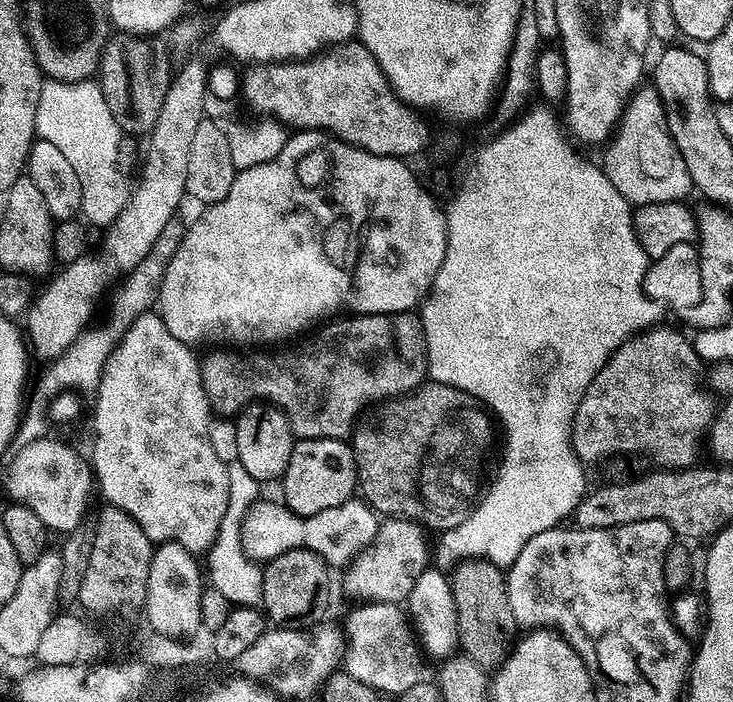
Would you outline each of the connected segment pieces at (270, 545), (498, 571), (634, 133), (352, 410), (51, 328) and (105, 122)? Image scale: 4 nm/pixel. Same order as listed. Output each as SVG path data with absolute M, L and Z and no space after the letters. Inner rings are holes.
M362 498L347 500L340 506L322 510L319 514L301 517L283 503L257 501L243 522L242 544L246 554L257 562L273 560L278 554L296 548L308 548L322 556L329 567L351 565L365 549L372 545L379 532L380 520L368 502Z
M467 558L451 569L450 583L457 608L459 647L482 665L503 664L518 632L508 597L505 569L483 558Z
M643 87L629 101L624 118L611 143L607 145L608 157L602 160L604 173L614 182L614 190L628 199L629 204L683 201L687 192L693 191L690 170L674 146L668 129L664 104L655 87ZM609 147L609 148L608 148Z
M383 312L373 316L352 314L325 323L320 330L317 336L309 335L304 338L309 340L296 342L301 344L293 343L279 350L248 350L245 356L239 356L236 350L209 351L212 353L202 360L202 376L213 409L217 413L236 414L253 402L271 402L286 414L293 437L301 440L344 440L351 437L361 419L360 408L367 409L403 397L425 383L428 359L419 315L412 312Z
M84 255L74 262L63 265L59 269L61 272L45 286L39 289L38 295L31 302L31 307L26 312L28 318L28 332L26 328L26 340L31 351L36 352L45 362L53 362L63 355L72 343L89 327L88 319L92 316L92 311L96 308L96 298L104 286L104 268L96 260L91 260L91 255Z
M95 79L80 80L77 84L67 84L61 80L44 83L38 98L36 134L39 139L54 142L54 146L58 146L58 150L62 150L70 161L70 166L78 170L78 178L84 183L82 209L92 208L87 223L111 226L130 203L134 180L120 169L122 129L99 83Z

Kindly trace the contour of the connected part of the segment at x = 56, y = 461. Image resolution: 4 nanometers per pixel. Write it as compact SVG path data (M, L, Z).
M52 438L40 439L28 444L13 455L14 460L8 470L10 497L15 503L22 503L34 510L49 531L67 534L80 527L85 521L90 496L94 494L94 473L91 463L84 459L70 446Z

